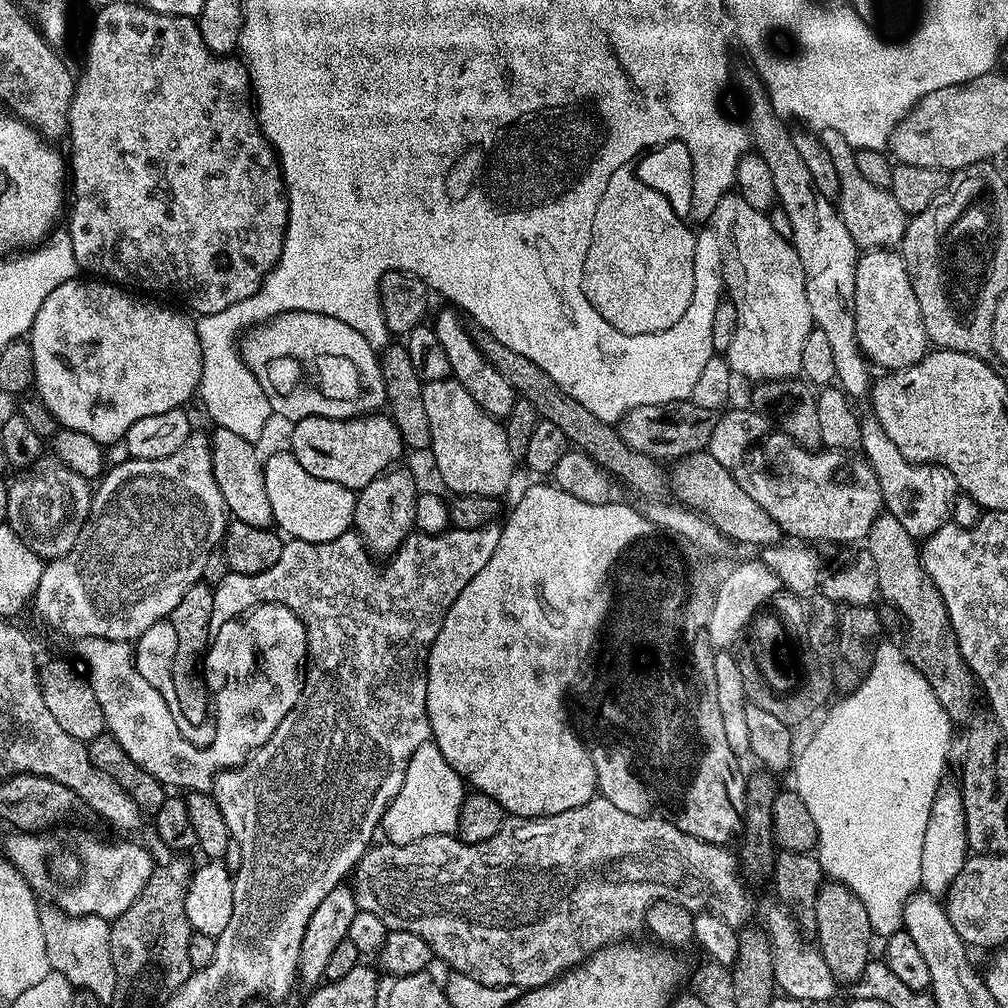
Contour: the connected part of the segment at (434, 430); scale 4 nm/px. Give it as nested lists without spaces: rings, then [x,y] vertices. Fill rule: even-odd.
[[[447,378],[430,381],[423,385],[422,403],[425,407],[425,418],[429,423],[430,453],[436,463],[436,472],[440,480],[449,488],[449,493],[460,495],[480,495],[495,498],[502,497],[504,491],[512,484],[512,463],[514,457],[510,442],[504,433],[504,424],[497,417],[486,414],[470,394],[457,380]]]

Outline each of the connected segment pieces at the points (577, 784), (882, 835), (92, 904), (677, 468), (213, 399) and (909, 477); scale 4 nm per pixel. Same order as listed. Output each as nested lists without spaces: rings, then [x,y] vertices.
[[[536,482],[532,484],[520,496],[520,501],[512,508],[508,521],[503,521],[498,546],[494,554],[490,554],[490,562],[466,582],[466,586],[454,598],[454,602],[448,607],[444,615],[444,621],[440,624],[438,634],[432,640],[432,647],[428,650],[426,667],[428,669],[428,685],[426,686],[426,710],[428,711],[428,730],[431,739],[436,741],[438,750],[442,750],[442,758],[454,766],[454,770],[475,791],[485,792],[490,798],[494,798],[503,806],[505,813],[516,818],[539,818],[541,816],[553,816],[562,814],[562,810],[574,810],[574,806],[582,806],[582,802],[591,800],[597,795],[596,775],[588,750],[584,745],[579,745],[577,739],[569,735],[565,728],[560,713],[561,688],[568,682],[573,672],[576,672],[577,661],[588,648],[589,640],[592,640],[592,632],[599,624],[600,616],[603,616],[604,574],[611,562],[621,559],[620,555],[631,546],[635,540],[640,540],[648,531],[653,531],[654,525],[643,511],[631,508],[628,504],[615,504],[609,502],[604,505],[591,505],[574,498],[573,495],[564,493],[552,482]]]
[[[881,643],[876,650],[874,666],[870,666],[870,674],[852,692],[843,698],[837,699],[827,709],[828,717],[816,728],[816,733],[808,740],[804,749],[799,749],[794,760],[794,773],[796,772],[795,792],[806,802],[806,810],[810,810],[810,818],[814,818],[814,826],[818,830],[818,838],[814,855],[820,862],[820,871],[829,881],[844,884],[866,906],[866,918],[870,918],[870,926],[877,937],[887,938],[901,931],[904,927],[904,903],[909,896],[920,888],[922,878],[922,838],[926,838],[926,822],[930,822],[930,806],[934,806],[934,798],[938,794],[941,784],[945,783],[944,771],[948,768],[948,752],[952,748],[952,731],[954,725],[948,719],[946,710],[942,710],[942,702],[934,694],[930,682],[921,672],[908,661],[904,649],[899,643]]]
[[[49,826],[39,832],[13,831],[13,836],[4,840],[3,855],[7,856],[22,878],[32,887],[41,901],[51,902],[68,916],[97,916],[109,922],[123,914],[136,901],[138,894],[152,876],[154,861],[140,844],[131,844],[131,839],[103,840],[96,832],[84,828],[60,828]]]
[[[707,450],[682,456],[670,468],[670,484],[676,488],[675,499],[699,512],[719,530],[725,541],[736,544],[776,546],[781,543],[780,527],[750,498],[747,487],[735,480],[733,469],[721,466]]]
[[[220,312],[201,316],[195,321],[198,342],[200,343],[200,386],[198,400],[204,403],[208,416],[215,427],[234,430],[242,438],[253,442],[259,441],[268,419],[274,413],[270,402],[262,394],[253,374],[248,378],[232,378],[232,362],[220,362]]]
[[[874,418],[861,419],[860,425],[860,452],[874,470],[878,484],[882,486],[887,515],[898,518],[898,522],[906,526],[906,534],[910,534],[918,542],[927,540],[943,524],[953,519],[952,507],[956,504],[956,496],[958,497],[954,474],[950,474],[950,470],[946,470],[941,464],[916,464],[913,460],[907,460],[902,450],[898,450],[898,446],[890,442],[890,434],[886,434],[886,430],[882,430],[882,426]]]

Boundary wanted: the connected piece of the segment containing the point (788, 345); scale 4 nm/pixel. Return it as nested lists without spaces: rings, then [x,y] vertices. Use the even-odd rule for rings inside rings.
[[[739,194],[729,195],[720,201],[716,210],[714,225],[716,236],[724,245],[720,248],[720,268],[724,271],[722,284],[736,299],[736,329],[728,344],[726,359],[737,377],[745,376],[751,382],[761,380],[791,380],[800,376],[802,346],[806,334],[813,328],[810,302],[806,302],[806,282],[802,262],[791,240],[782,238],[768,221],[767,215],[746,202]]]

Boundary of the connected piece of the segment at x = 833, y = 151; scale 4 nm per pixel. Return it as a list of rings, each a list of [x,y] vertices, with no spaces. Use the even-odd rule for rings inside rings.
[[[826,130],[822,139],[826,150],[830,150],[830,158],[834,158],[834,166],[838,169],[838,211],[842,222],[846,222],[846,230],[850,230],[850,238],[854,238],[857,249],[895,249],[907,233],[909,213],[904,212],[902,206],[898,206],[898,202],[894,202],[889,189],[871,185],[862,178],[855,162],[856,152],[850,146],[850,142],[846,142],[842,134],[838,134],[838,130]]]

